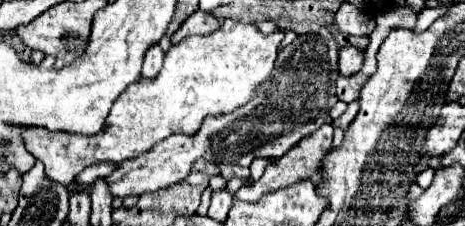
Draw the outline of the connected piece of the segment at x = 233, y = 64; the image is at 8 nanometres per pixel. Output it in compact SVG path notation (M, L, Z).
M223 19L215 33L187 37L179 45L173 45L165 55L161 73L153 81L139 79L115 101L101 133L83 137L25 127L23 137L27 151L45 165L49 179L69 187L89 165L101 161L121 163L139 157L173 133L195 135L205 117L231 113L251 99L255 87L271 75L283 37L283 29L263 35L253 23Z

